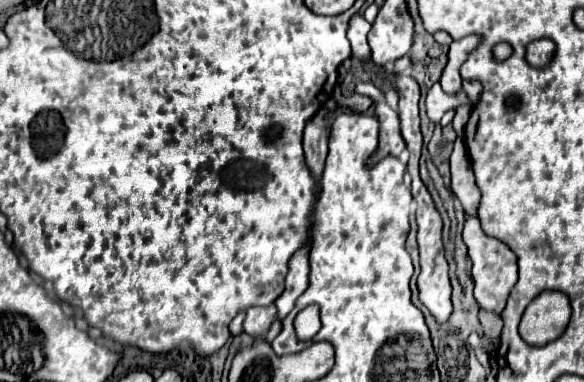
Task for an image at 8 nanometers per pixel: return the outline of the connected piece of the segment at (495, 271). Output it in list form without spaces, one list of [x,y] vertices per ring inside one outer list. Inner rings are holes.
[[[466,215],[466,229],[462,235],[464,235],[464,243],[468,245],[468,255],[472,259],[472,279],[476,283],[474,297],[484,311],[490,311],[490,313],[496,313],[502,317],[502,309],[506,307],[506,297],[510,295],[510,289],[514,287],[514,283],[518,279],[516,255],[512,253],[512,249],[506,243],[502,243],[494,237],[488,237],[482,231],[480,221],[476,217]]]

